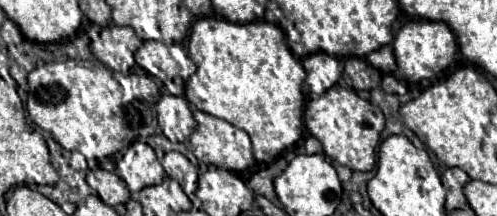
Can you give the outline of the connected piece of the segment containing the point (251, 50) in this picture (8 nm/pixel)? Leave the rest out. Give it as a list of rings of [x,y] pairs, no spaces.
[[[201,18],[193,24],[189,54],[197,72],[187,80],[185,98],[201,112],[245,130],[253,142],[255,160],[271,164],[303,136],[301,84],[307,74],[279,26],[269,22],[233,24],[223,18]]]

